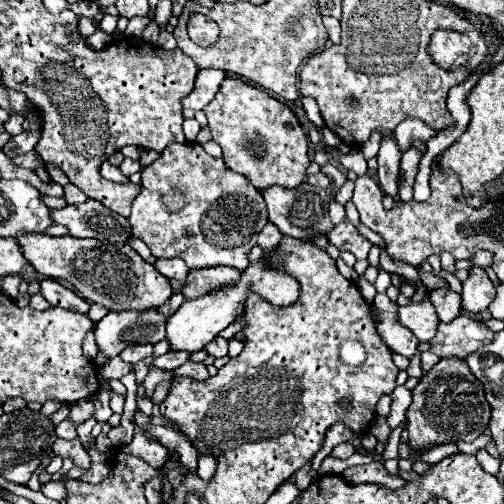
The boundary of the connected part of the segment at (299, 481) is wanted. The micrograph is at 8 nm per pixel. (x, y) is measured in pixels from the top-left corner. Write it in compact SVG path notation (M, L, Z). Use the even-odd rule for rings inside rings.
M309 462L296 472L294 476L296 479L296 485L300 491L303 491L308 488L312 482L315 482L314 480L317 477L317 472L312 469L311 462Z

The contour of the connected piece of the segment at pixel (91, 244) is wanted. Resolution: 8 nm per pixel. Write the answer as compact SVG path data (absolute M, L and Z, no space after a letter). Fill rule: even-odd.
M20 232L16 242L38 274L70 282L90 304L96 302L108 310L160 308L172 296L170 282L128 244L104 244L104 240L82 240L74 236L54 238L42 232Z

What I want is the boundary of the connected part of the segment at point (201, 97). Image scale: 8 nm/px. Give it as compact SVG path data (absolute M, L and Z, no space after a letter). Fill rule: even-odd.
M214 68L200 70L196 76L196 86L182 100L182 106L192 108L192 110L202 110L216 96L216 92L218 92L218 88L226 76L228 74L224 70L214 70Z

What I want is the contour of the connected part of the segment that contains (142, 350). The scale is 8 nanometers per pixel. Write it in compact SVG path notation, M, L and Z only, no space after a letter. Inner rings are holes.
M152 344L130 346L130 348L126 348L126 350L120 354L120 358L122 358L124 362L128 362L128 364L136 364L136 362L152 356L152 352L154 352L154 346L152 346Z

